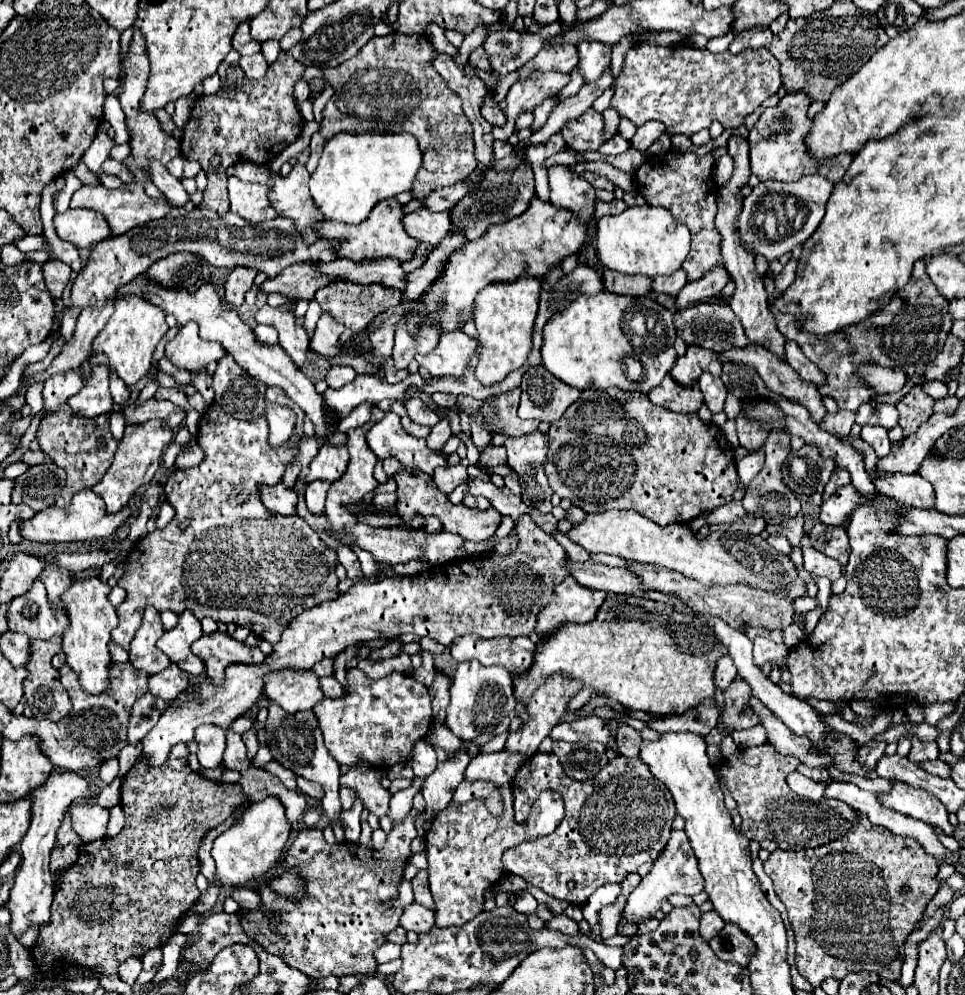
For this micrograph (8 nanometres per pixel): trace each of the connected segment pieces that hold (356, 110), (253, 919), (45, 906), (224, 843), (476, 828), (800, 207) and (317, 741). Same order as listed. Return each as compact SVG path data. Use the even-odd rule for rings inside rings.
M388 34L384 38L374 36L354 58L346 60L342 66L336 68L326 68L324 70L324 80L328 86L332 86L336 92L332 94L332 98L328 100L328 104L324 106L324 120L320 124L320 130L312 136L310 140L310 148L312 152L316 152L318 156L310 156L306 168L312 174L312 170L316 170L324 142L332 136L336 136L338 132L352 132L352 134L362 134L362 132L408 132L412 134L418 144L420 150L424 154L424 164L414 180L412 186L412 194L414 198L424 198L428 196L434 188L442 188L442 186L452 186L464 178L470 176L470 172L474 170L474 140L472 140L472 126L470 120L466 118L464 110L462 110L462 102L458 98L458 94L454 94L444 78L434 70L432 62L436 58L436 50L430 44L430 40L426 36L406 36L406 34Z
M410 810L410 814L392 826L392 832L386 836L386 842L381 850L362 848L358 842L345 842L347 844L328 844L322 836L322 830L318 828L304 828L298 832L296 840L284 854L284 864L276 868L276 874L268 872L262 882L258 882L256 892L260 896L262 908L246 910L240 908L240 924L242 930L258 942L266 952L276 954L284 958L284 962L302 974L308 974L310 978L322 978L322 976L348 976L348 974L374 974L376 972L376 960L374 950L382 946L384 934L388 930L394 930L398 926L398 918L402 914L402 908L384 908L380 902L388 898L398 898L398 884L402 882L402 874L410 856L410 842L416 838L416 818L420 816L418 810ZM288 866L296 866L300 870L300 878L304 878L304 886L308 886L302 900L292 900L290 896L276 894L270 890L268 882L280 878Z
M52 770L46 782L38 786L34 792L30 792L32 822L28 834L20 842L22 864L16 872L16 882L10 890L10 900L8 900L8 908L12 914L10 930L16 938L20 938L30 924L41 925L50 922L50 908L54 898L54 882L50 878L50 868L48 868L50 852L56 846L56 832L64 820L68 806L72 804L74 798L82 798L82 796L92 796L88 782L76 772L68 772L68 770L64 772Z
M264 798L262 802L252 802L242 818L222 832L214 840L212 858L216 860L216 872L224 886L242 886L248 880L276 868L282 860L282 850L288 842L292 826L288 826L284 804L278 798Z
M510 786L500 788L504 796L504 816L492 818L480 800L472 800L456 806L450 802L442 812L432 818L432 826L426 832L426 852L428 852L428 880L430 892L436 902L436 926L462 926L484 910L484 892L493 886L502 874L502 854L504 850L520 844L522 840L546 836L564 818L562 796L554 790L544 790L536 802L536 810L530 814L526 824L514 822L512 810L512 790Z
M818 174L812 176L804 176L798 182L762 182L760 186L756 186L752 190L752 194L748 198L744 198L744 208L738 216L738 234L740 238L752 248L754 256L762 254L768 262L772 262L774 258L790 252L796 244L804 244L814 230L818 228L820 220L824 218L824 206L830 198L834 190L834 184ZM768 212L776 214L776 222L778 222L778 232L772 234L772 238L766 236L764 232L764 222ZM784 222L784 224L780 224ZM784 226L784 230L782 230Z
M274 702L268 706L268 718L264 722L264 732L266 732L266 744L270 748L270 754L276 762L280 762L284 768L290 768L294 774L318 782L324 788L324 798L322 798L322 810L324 816L334 824L338 822L338 816L342 812L340 800L338 800L338 788L340 788L340 766L338 762L328 754L324 746L324 736L320 734L320 726L316 722L316 714L312 710L300 710L296 714L284 712L280 706Z

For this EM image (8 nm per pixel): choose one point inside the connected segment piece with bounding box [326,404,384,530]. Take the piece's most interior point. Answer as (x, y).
(359, 479)

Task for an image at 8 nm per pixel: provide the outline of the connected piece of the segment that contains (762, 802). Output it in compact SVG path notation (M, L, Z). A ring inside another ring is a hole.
M768 742L756 748L738 748L722 762L720 776L738 804L742 816L740 830L746 838L758 842L768 838L778 842L782 850L816 848L840 838L850 826L854 826L856 816L846 802L832 798L812 802L792 796L792 790L786 784L786 776L796 768L796 764L796 758L776 752L776 748Z

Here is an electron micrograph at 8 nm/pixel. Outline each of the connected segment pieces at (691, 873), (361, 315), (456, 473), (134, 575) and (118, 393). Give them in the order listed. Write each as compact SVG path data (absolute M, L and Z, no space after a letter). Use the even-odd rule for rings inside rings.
M672 830L672 836L670 836L666 848L662 850L662 854L658 856L658 860L650 868L648 876L642 878L642 882L638 884L638 888L628 896L624 914L634 924L648 922L650 920L650 914L654 910L660 910L660 902L666 900L670 894L696 896L698 892L702 892L702 888L704 888L704 884L702 884L700 870L698 870L698 862L696 862L696 856L692 854L688 836L682 830Z
M332 282L328 286L324 286L322 290L316 292L316 302L332 312L332 316L340 322L346 324L346 332L342 334L340 338L340 344L348 342L354 334L362 332L376 314L382 314L390 308L396 306L396 300L400 298L400 292L398 290L392 290L392 288L386 288L386 286L380 286L380 284L370 284L370 286L364 286L364 284L356 284L356 282Z
M452 466L452 468L438 468L434 472L434 484L442 494L452 494L456 486L460 486L462 482L468 480L468 472L466 466Z
M210 404L198 426L198 444L206 452L204 462L194 468L174 470L164 486L164 496L176 512L174 520L164 530L154 530L136 542L126 558L128 572L118 580L118 586L128 592L128 598L118 606L120 624L112 634L116 644L130 650L130 642L140 628L146 606L154 606L158 612L172 610L174 614L190 610L198 620L208 616L214 622L234 622L236 626L246 626L258 638L276 644L284 626L288 626L292 618L324 600L336 600L336 552L320 540L306 522L266 522L272 514L258 498L258 486L278 484L286 466L298 454L300 438L304 434L303 423L304 412L297 408L296 426L288 445L273 448L268 442L266 418L260 416L250 422L240 422L222 412L220 406ZM180 522L190 522L190 526L180 530Z
M110 372L110 392L112 392L112 400L116 404L124 404L130 396L128 388L124 386L124 382L120 382L120 378L114 372Z

